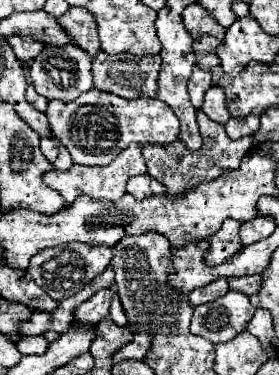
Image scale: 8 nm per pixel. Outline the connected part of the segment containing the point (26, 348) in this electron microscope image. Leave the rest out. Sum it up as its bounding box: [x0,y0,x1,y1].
[17,335,49,355]

